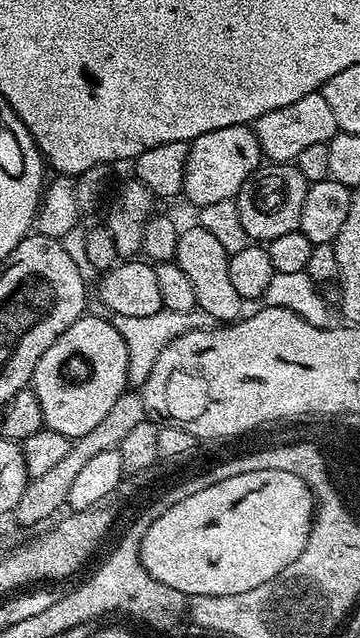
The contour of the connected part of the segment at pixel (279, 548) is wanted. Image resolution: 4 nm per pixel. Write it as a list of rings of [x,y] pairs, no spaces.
[[[287,470],[240,472],[240,476],[228,476],[228,480],[220,480],[216,484],[212,484],[208,488],[204,488],[184,500],[180,500],[180,504],[176,504],[164,511],[149,526],[146,534],[142,537],[142,545],[140,547],[142,565],[145,566],[147,572],[153,578],[160,580],[168,588],[176,588],[187,596],[197,596],[199,594],[204,596],[232,596],[240,592],[248,592],[248,588],[256,588],[256,584],[264,584],[264,580],[272,580],[272,576],[276,576],[281,570],[288,568],[288,564],[292,564],[292,560],[296,560],[296,556],[300,556],[300,552],[304,552],[315,517],[316,503],[314,495],[310,487],[306,485],[306,481],[300,476],[296,476]]]

